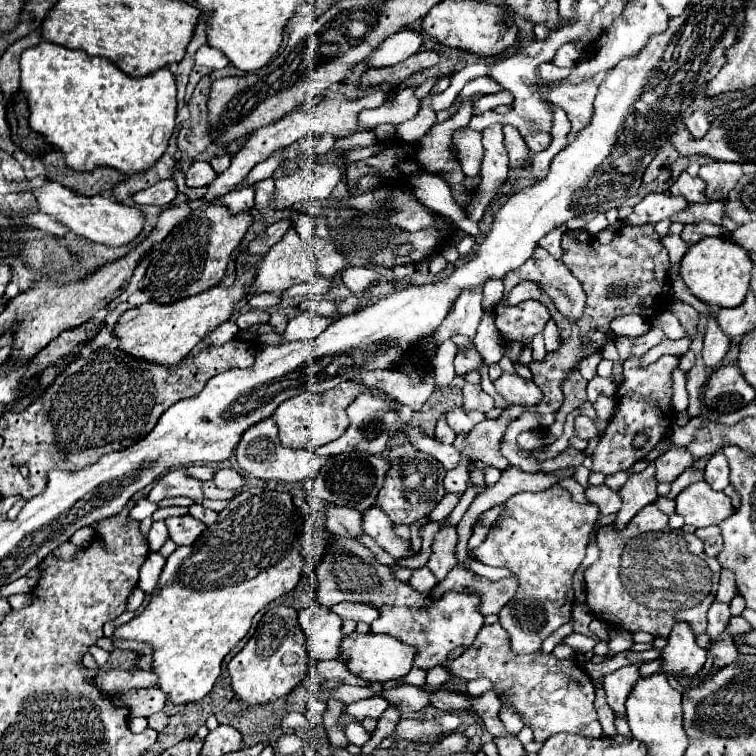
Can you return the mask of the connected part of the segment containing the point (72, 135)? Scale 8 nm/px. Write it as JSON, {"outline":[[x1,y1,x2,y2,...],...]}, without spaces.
{"outline":[[40,42,22,52,20,70,20,88,28,96,30,128,64,154,68,168,76,172,92,172,98,166,108,166,124,176,136,176,152,168,166,152,176,126,176,84,168,68,144,78,130,78,106,58,88,56,84,50,68,50,52,42]]}

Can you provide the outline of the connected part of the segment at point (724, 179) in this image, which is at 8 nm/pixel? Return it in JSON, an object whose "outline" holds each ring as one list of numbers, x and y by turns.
{"outline":[[714,162,708,166,700,168,700,178,706,182,706,192,714,192,714,200,718,200,718,192,726,190,726,200,728,194,732,192,732,186,736,186,736,180,742,176,742,166,736,162]]}

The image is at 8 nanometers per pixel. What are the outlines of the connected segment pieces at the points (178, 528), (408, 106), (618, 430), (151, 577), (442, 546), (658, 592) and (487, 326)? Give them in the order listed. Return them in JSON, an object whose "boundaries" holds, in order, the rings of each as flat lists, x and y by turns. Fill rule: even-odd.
{"boundaries":[[[190,514,186,516,180,516,180,518,168,518,166,520,166,526,168,526,168,532,170,532,170,538,178,544,178,546,188,546,188,544,194,544,200,536,200,532,204,532,206,524,192,518]],[[404,88,400,90,394,98,392,98,392,104,382,104,380,108,376,110,362,110,360,114,360,130,372,130,376,128,378,124,384,124,384,122,390,122,390,124,400,124,400,122,406,122,408,118,416,116,420,108,420,100,416,98,414,94,414,88]],[[662,356,658,362,650,364,648,368,640,366,640,358,628,358,624,362,624,384,618,388,618,408,614,418,610,420,604,436,600,438,596,450,592,452,592,472,602,472,604,476,616,474,620,470,628,470,634,462,644,460,644,456,664,440,672,426,672,370,678,366,678,356],[646,430,648,444,640,450,632,448,632,440,638,432]],[[150,552,148,560,140,568,140,582,138,588,142,588,146,594,156,594,158,592,158,578,162,574,162,568,166,564,166,558,158,552]],[[444,526,434,534,432,556,426,562,426,568,436,576,436,580,444,580,444,576,458,564,456,562,456,526]],[[648,504,646,508,642,508,622,532,616,532,612,526,600,528,596,534,596,542,600,548,600,558,586,568,584,582,586,604,598,620,610,626,620,626,628,632,650,632,652,636,660,638,670,636,676,620,692,624,696,636,706,630,706,612,716,598,722,568,716,558,690,554,682,530,672,530,668,526,668,516,662,514,656,504]],[[486,310,484,316,482,316,482,322,476,330,476,350,480,352,482,360,486,364,494,364,498,362,502,356,504,356,504,340,500,340,500,334,496,332,496,326,494,326,494,312,492,310]]]}

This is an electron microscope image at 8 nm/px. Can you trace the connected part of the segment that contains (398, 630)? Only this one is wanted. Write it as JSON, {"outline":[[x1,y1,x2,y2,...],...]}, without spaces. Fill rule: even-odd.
{"outline":[[334,538,316,570,318,600,332,608,338,602,366,602,380,610,380,618,372,622,372,632,384,632,404,644,418,648,414,666,430,670,446,662,446,656,458,646,470,646,484,626,484,616,478,612,480,598,472,594,446,592,440,600,432,600,416,592,410,584,396,582,392,570,376,562,374,554,352,538],[422,632,422,640,420,640]]}

